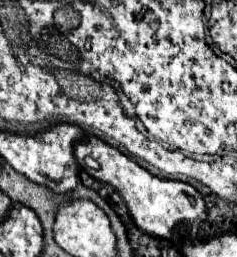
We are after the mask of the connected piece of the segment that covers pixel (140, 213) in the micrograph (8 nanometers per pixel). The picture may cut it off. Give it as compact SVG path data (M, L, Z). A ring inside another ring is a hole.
M87 135L85 141L77 141L77 145L73 147L73 153L75 153L77 163L91 177L113 185L121 193L137 227L149 235L177 241L173 231L179 223L183 223L185 227L193 227L207 219L207 207L203 203L201 193L195 187L191 187L189 183L183 183L183 181L159 179L159 177L151 175L147 169L143 169L133 159L123 155L119 149L107 145L99 137Z

